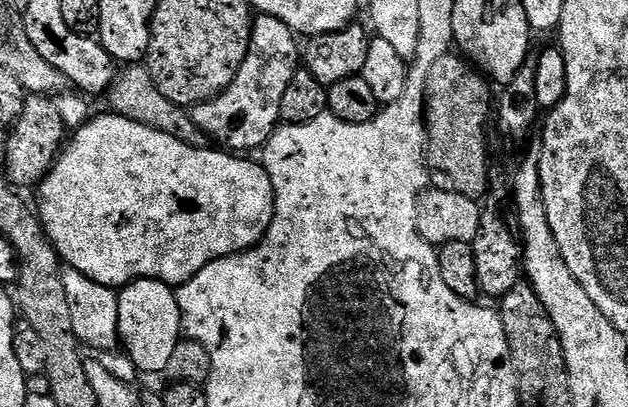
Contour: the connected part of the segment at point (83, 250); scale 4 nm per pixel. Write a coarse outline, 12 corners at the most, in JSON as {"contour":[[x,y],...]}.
{"contour":[[95,114],[40,184],[73,270],[177,289],[266,236],[261,162]]}

